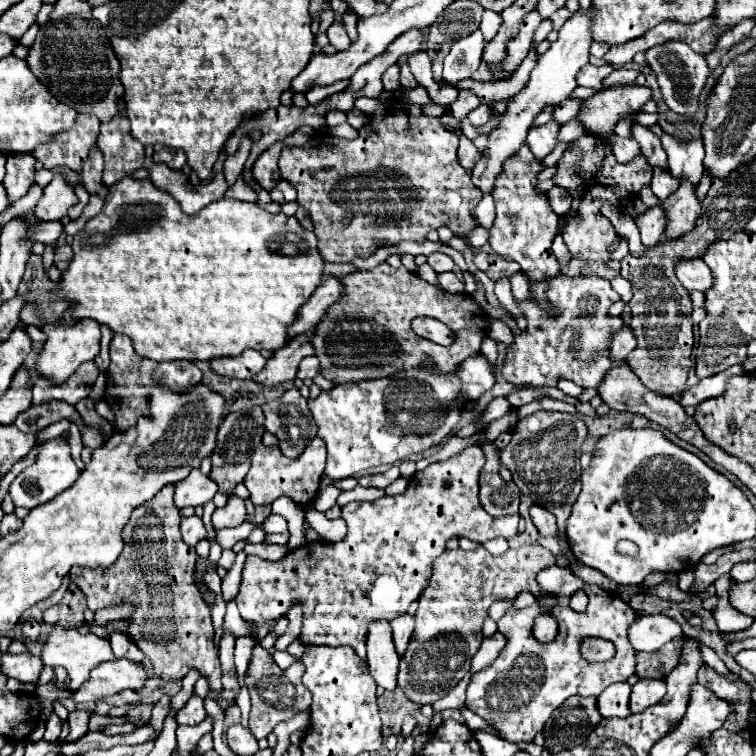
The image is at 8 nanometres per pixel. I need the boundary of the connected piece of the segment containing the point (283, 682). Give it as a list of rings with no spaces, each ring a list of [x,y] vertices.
[[[257,641],[253,649],[253,659],[249,663],[249,675],[245,681],[249,683],[249,693],[251,693],[251,713],[249,713],[249,729],[255,737],[267,737],[277,723],[283,723],[291,719],[293,715],[307,711],[311,705],[311,693],[309,689],[301,683],[305,669],[301,661],[295,661],[287,671],[281,671],[277,663],[269,657],[269,653],[261,647]]]

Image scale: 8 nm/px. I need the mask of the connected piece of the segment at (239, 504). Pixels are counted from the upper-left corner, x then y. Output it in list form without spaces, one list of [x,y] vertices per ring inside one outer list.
[[[231,495],[227,505],[223,509],[215,509],[213,513],[213,525],[219,525],[219,529],[223,525],[241,525],[243,521],[247,519],[247,513],[245,513],[245,501],[239,499],[237,495]]]

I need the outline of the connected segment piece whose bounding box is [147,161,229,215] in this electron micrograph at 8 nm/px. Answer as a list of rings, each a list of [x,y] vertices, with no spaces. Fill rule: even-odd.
[[[151,161],[147,165],[147,171],[149,171],[149,181],[157,189],[173,195],[179,201],[181,209],[185,213],[189,213],[189,215],[197,213],[199,209],[207,207],[213,201],[219,201],[223,197],[223,193],[227,191],[227,187],[229,187],[225,177],[223,177],[223,173],[215,175],[207,185],[193,187],[185,179],[185,175],[181,171],[173,171],[167,165],[163,165],[163,163],[153,163]]]

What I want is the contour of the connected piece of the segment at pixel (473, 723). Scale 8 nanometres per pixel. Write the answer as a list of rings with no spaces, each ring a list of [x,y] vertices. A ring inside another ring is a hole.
[[[461,707],[459,709],[461,711],[461,715],[465,717],[465,725],[469,727],[469,729],[473,729],[473,731],[477,731],[477,729],[483,729],[483,731],[489,731],[489,733],[493,733],[493,735],[497,735],[493,729],[489,729],[489,725],[479,717],[479,715],[473,715],[467,707]]]

